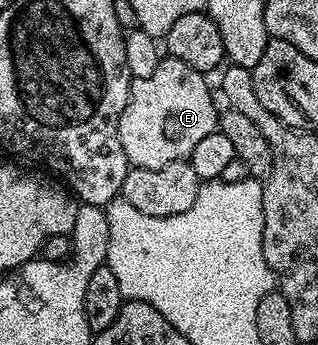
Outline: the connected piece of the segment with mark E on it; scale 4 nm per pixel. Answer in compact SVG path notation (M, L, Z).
M165 56L158 63L157 69L146 75L146 79L135 79L128 86L128 102L120 116L120 142L129 166L138 169L157 169L166 167L175 161L188 161L194 146L206 135L217 132L218 108L212 93L208 90L209 78L194 71L182 59Z

